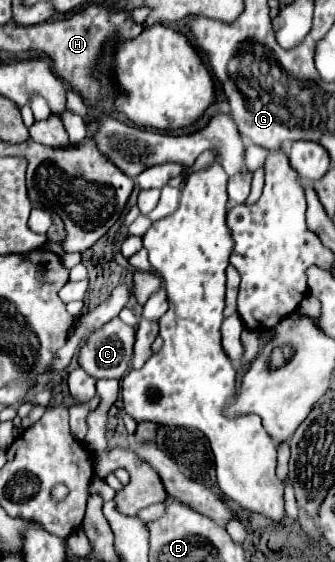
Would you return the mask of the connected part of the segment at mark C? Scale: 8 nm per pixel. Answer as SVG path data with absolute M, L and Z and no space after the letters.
M116 317L86 339L78 363L96 379L122 379L132 359L132 345L134 329Z

